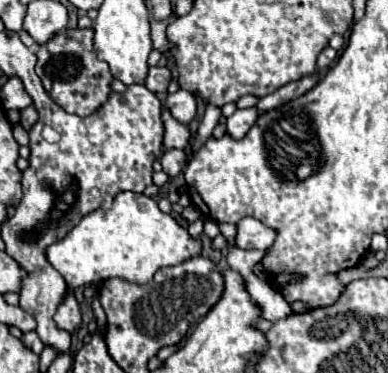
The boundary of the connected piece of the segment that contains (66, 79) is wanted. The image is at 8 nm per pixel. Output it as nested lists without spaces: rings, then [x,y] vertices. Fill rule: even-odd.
[[[74,29],[74,31],[64,31],[54,35],[48,43],[40,45],[36,55],[38,55],[38,77],[42,79],[46,91],[54,95],[54,99],[68,111],[76,115],[90,115],[90,111],[96,111],[102,103],[106,103],[108,95],[112,93],[110,89],[110,69],[106,63],[102,63],[94,55],[92,47],[92,29]]]

